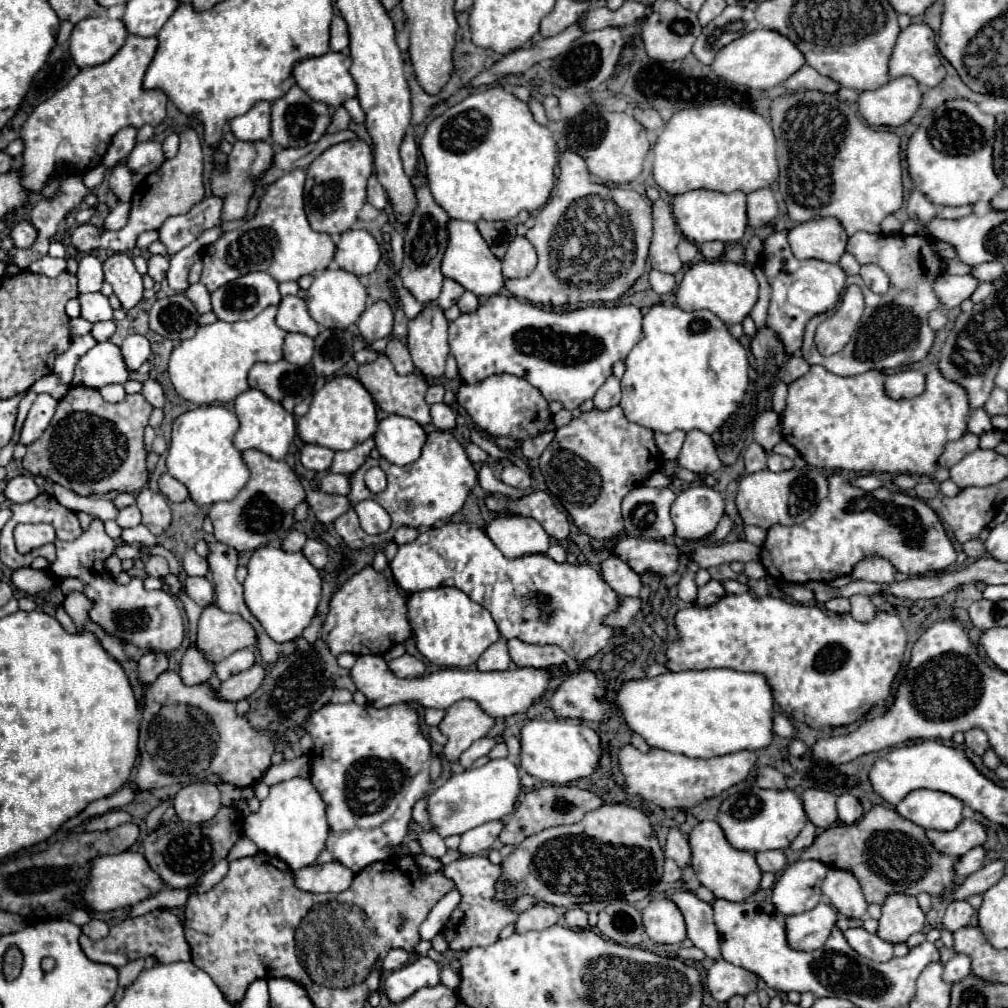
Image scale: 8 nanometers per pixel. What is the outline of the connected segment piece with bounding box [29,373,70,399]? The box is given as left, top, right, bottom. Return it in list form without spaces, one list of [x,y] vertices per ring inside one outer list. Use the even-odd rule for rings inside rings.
[[[50,373],[50,375],[36,381],[29,390],[32,390],[37,394],[50,394],[54,399],[62,399],[62,397],[66,395],[68,389],[70,389],[70,385],[60,383],[60,379],[58,379],[54,373]]]

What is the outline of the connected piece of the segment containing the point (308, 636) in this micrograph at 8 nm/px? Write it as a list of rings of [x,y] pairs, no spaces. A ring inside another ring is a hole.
[[[315,615],[308,627],[303,631],[302,636],[307,640],[310,645],[313,645],[318,638],[318,632],[321,629],[323,618]]]

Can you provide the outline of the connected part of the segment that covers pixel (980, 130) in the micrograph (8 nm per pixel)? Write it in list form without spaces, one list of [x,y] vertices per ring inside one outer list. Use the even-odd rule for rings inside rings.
[[[956,99],[944,103],[938,111],[926,115],[918,129],[912,133],[906,147],[908,175],[914,187],[934,205],[974,205],[978,201],[992,201],[994,195],[1002,191],[1000,179],[992,169],[992,135],[994,135],[994,117],[978,109],[976,103],[968,99]]]

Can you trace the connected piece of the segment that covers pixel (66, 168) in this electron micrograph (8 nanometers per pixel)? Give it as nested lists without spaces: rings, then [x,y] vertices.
[[[128,35],[122,49],[106,63],[96,67],[80,69],[80,73],[50,99],[40,103],[20,129],[20,139],[24,143],[20,185],[26,191],[40,193],[48,179],[58,173],[84,175],[94,169],[112,137],[124,127],[160,125],[166,117],[166,103],[162,91],[146,91],[142,87],[144,73],[156,53],[158,39],[136,39]]]

